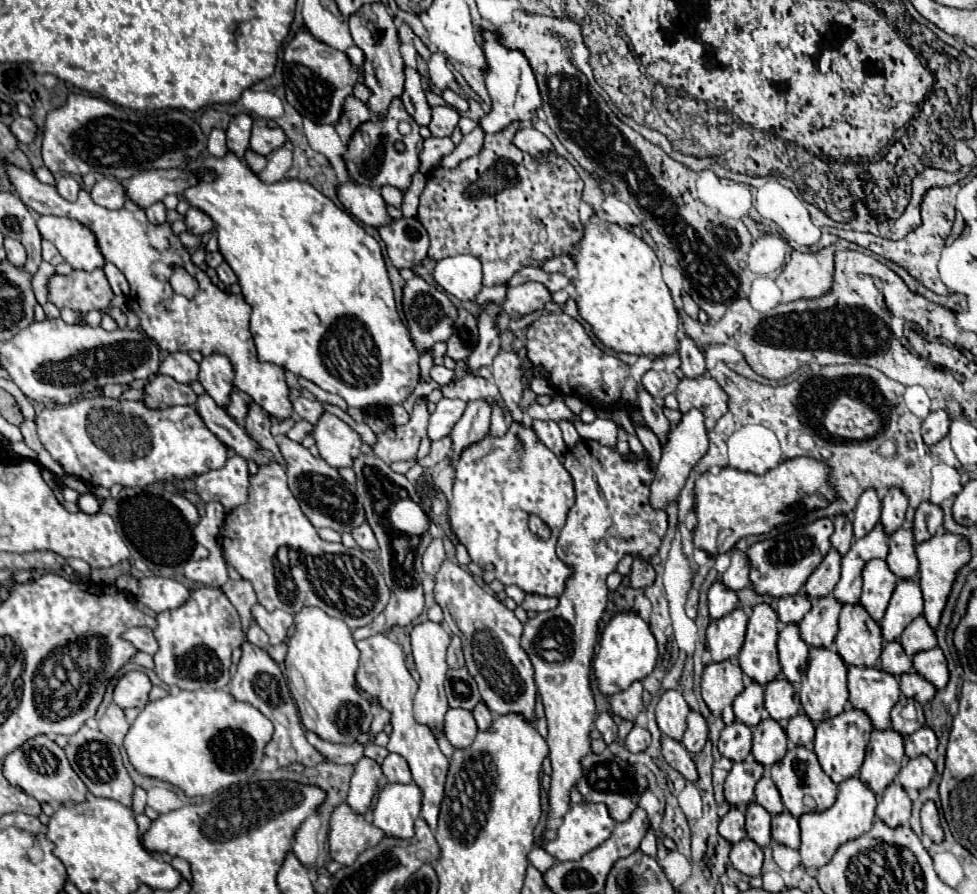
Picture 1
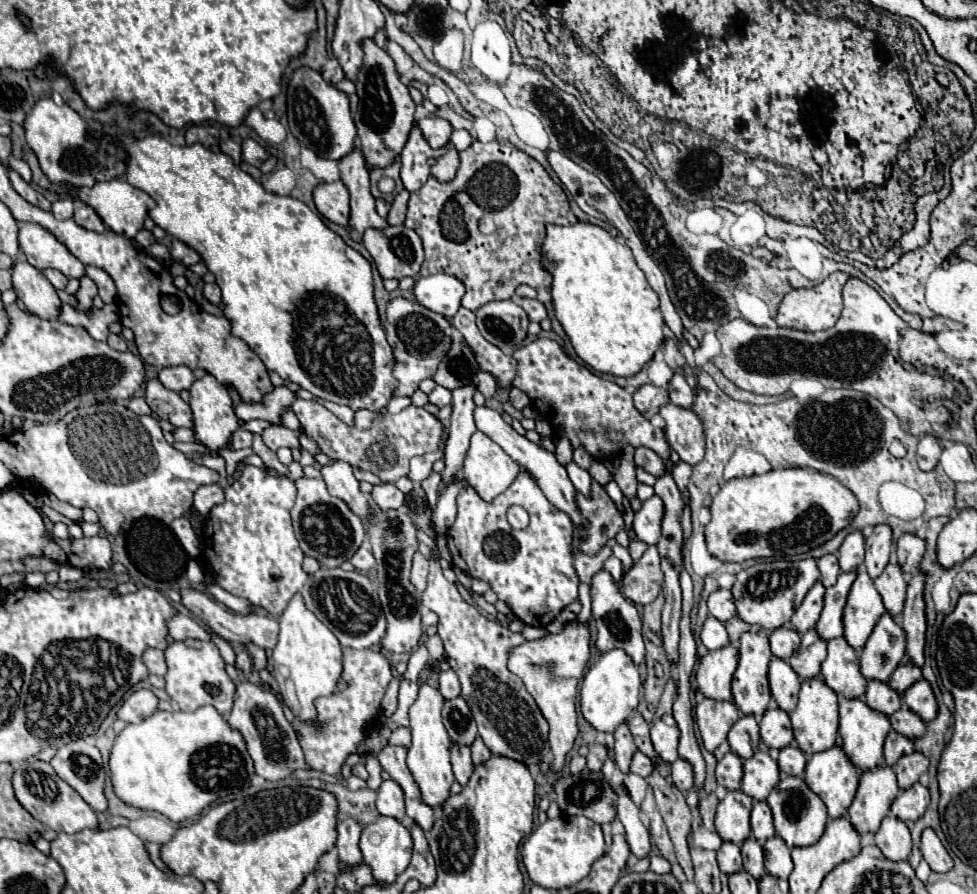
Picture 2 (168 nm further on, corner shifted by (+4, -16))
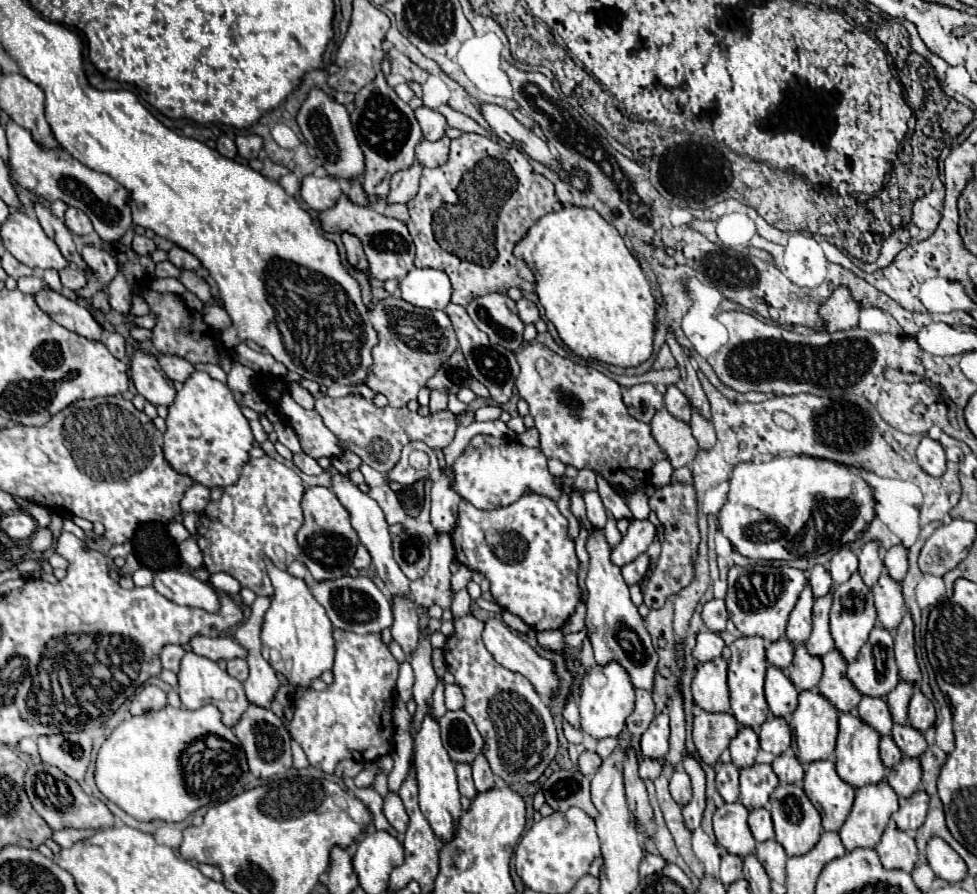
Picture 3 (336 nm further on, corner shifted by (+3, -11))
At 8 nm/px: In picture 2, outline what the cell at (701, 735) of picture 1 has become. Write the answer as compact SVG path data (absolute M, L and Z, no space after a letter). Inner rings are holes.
M685 758L675 760L675 764L671 764L671 778L673 778L673 784L681 792L691 790L693 788L693 766Z

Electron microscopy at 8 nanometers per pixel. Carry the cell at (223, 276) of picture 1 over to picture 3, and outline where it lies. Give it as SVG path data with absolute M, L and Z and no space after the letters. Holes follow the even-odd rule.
M182 271L182 273L180 273L180 283L182 283L188 291L192 291L200 301L204 301L204 303L210 301L210 287L208 287L208 283L206 283L202 277L198 277L196 273L192 273L192 271Z

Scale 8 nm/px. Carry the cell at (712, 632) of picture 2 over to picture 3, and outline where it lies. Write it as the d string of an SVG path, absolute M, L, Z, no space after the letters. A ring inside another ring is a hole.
M702 631L698 633L696 637L696 645L694 645L694 659L698 663L706 663L706 661L712 661L716 657L722 655L722 649L724 649L724 641L718 633L712 633L712 631Z

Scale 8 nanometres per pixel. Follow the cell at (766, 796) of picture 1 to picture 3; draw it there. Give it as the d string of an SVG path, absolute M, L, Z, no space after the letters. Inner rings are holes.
M752 809L748 815L748 827L750 827L750 831L758 843L774 839L772 819L770 819L766 809Z

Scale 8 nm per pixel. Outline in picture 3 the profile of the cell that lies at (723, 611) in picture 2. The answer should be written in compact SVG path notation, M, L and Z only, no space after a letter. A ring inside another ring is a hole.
M708 601L702 609L702 621L706 625L708 631L712 633L722 633L726 629L726 621L728 621L728 613L724 607L724 601Z

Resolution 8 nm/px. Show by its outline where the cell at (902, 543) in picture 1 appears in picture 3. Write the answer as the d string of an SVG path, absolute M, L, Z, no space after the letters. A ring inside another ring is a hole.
M884 573L884 575L880 575L878 583L872 587L872 595L874 595L874 607L876 607L878 623L886 631L894 633L896 627L900 625L900 619L904 617L904 611L906 611L900 585Z

